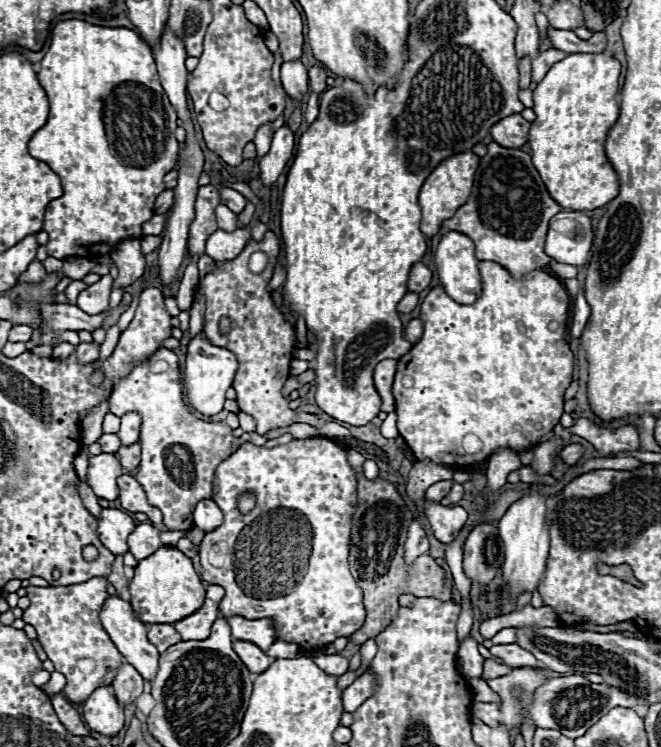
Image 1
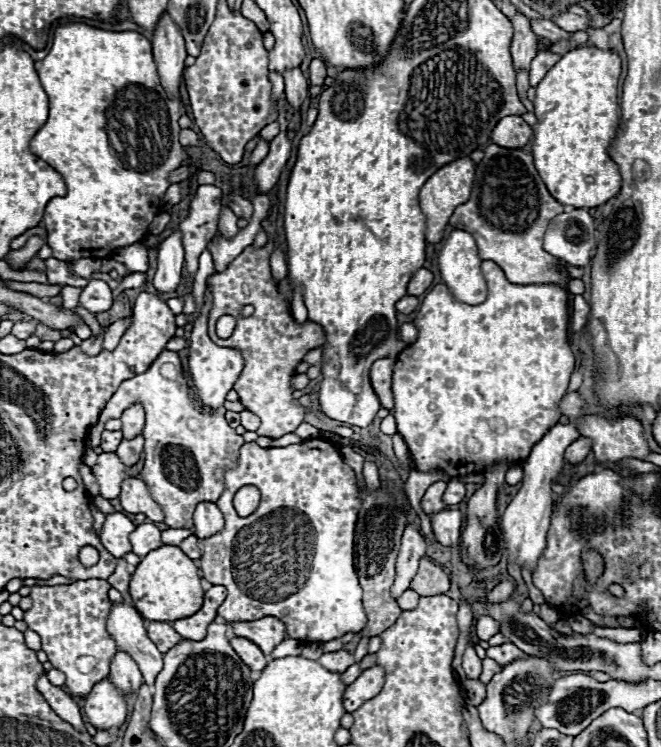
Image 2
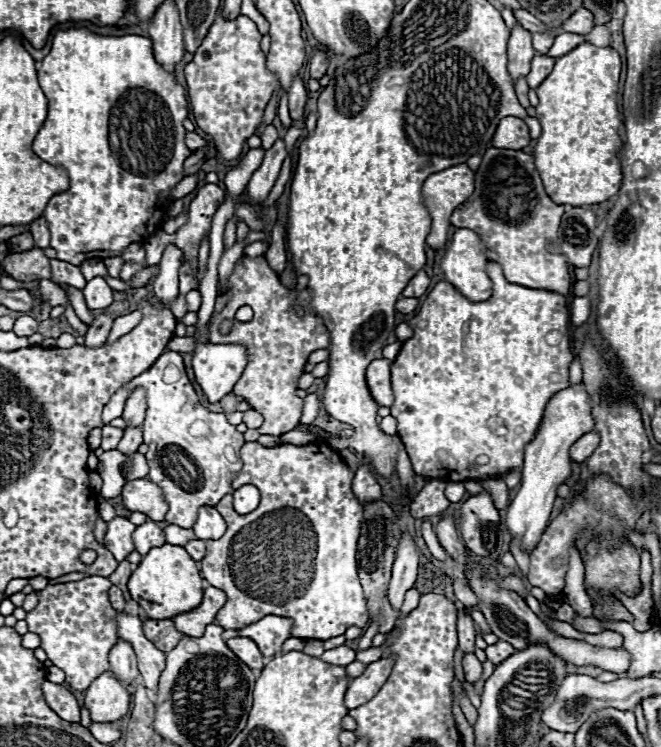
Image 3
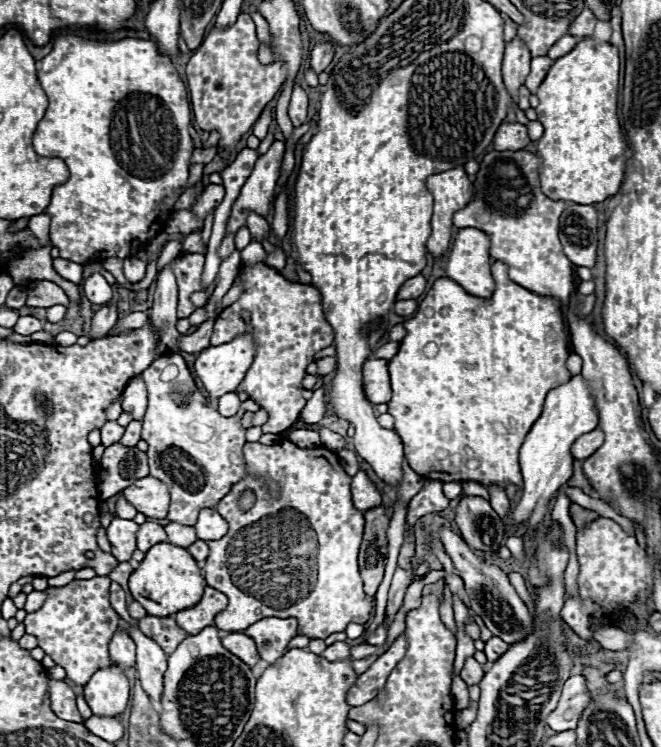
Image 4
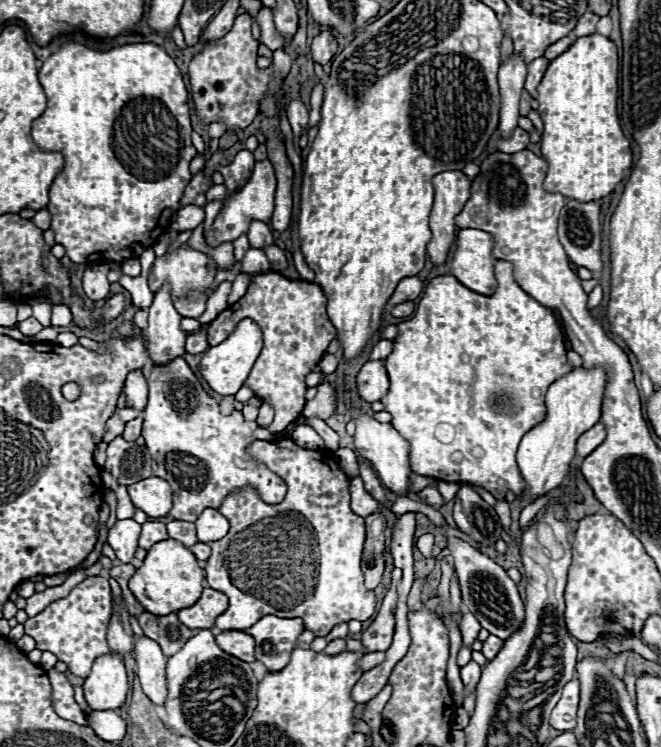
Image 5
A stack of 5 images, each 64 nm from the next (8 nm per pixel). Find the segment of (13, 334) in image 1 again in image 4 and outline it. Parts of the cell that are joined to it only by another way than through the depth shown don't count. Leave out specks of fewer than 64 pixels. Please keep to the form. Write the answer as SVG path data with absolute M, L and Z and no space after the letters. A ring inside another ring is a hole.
M20 316L16 326L14 326L14 332L22 334L22 336L30 336L30 334L34 334L38 330L42 330L42 322L36 320L34 316Z

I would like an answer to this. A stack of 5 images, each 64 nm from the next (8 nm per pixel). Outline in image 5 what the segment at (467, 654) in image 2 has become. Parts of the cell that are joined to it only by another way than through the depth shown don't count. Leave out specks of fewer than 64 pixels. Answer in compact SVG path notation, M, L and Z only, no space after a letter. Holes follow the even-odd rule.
M468 662L464 668L460 668L462 684L464 684L466 694L472 694L476 690L476 684L480 680L480 672L482 672L482 668L476 662Z

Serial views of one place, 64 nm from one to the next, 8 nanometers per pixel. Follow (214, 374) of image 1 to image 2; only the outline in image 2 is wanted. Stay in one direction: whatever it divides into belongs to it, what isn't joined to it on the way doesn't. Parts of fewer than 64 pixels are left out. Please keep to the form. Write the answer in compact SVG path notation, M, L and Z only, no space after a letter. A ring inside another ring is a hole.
M206 286L204 292L204 306L200 310L198 320L194 322L194 330L192 330L192 338L190 338L190 372L192 372L192 380L194 380L194 388L196 388L196 396L200 398L200 402L208 408L218 408L224 404L226 394L232 390L234 382L238 380L238 374L244 368L244 358L240 350L234 348L226 348L226 346L218 346L214 344L208 334L206 334L206 326L208 326L208 310L212 306L212 292L210 286Z

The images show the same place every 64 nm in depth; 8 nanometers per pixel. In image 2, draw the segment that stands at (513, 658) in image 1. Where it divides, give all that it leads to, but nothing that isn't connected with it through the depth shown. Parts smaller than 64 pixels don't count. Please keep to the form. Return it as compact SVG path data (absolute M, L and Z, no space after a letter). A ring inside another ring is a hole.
M506 642L506 644L500 644L500 646L490 646L486 650L486 656L492 658L492 660L496 660L500 666L504 666L504 664L510 664L512 660L516 660L516 658L526 656L526 654L522 650L518 650L514 644Z

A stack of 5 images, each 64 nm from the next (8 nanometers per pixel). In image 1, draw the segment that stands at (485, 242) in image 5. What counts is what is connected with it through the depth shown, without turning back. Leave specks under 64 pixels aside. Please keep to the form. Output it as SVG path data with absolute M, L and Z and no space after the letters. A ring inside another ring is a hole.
M452 230L446 236L442 236L434 260L436 260L440 284L446 288L450 298L454 298L460 304L474 304L480 298L482 280L478 274L478 258L474 256L474 242L466 234Z

